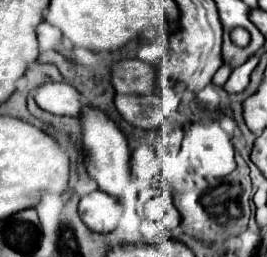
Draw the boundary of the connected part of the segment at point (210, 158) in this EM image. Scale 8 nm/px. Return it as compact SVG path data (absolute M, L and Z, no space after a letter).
M213 122L211 126L191 124L187 128L183 140L183 160L189 162L189 172L197 172L199 176L221 174L221 178L229 176L235 170L233 144L229 134Z

